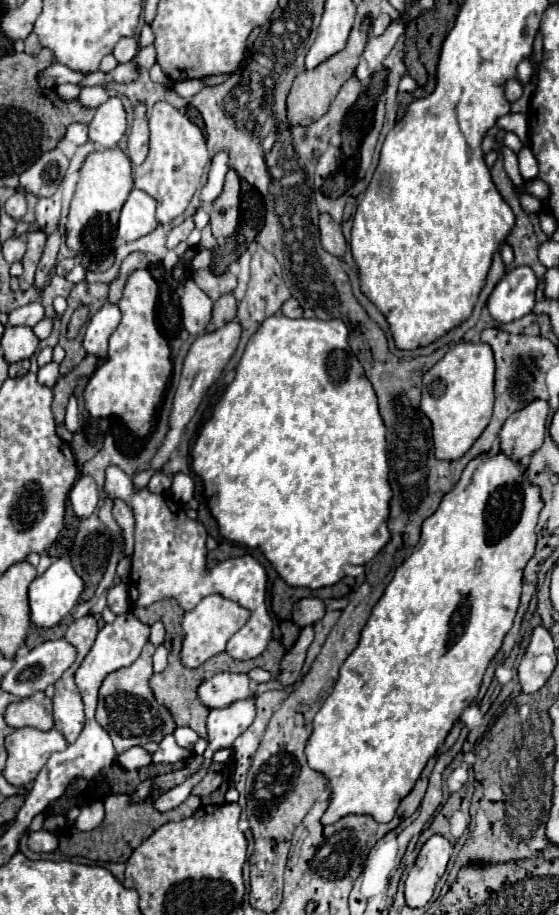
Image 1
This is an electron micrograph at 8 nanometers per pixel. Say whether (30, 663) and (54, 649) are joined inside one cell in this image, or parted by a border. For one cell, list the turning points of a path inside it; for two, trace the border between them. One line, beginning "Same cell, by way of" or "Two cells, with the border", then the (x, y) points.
Same cell, by way of (41, 653)

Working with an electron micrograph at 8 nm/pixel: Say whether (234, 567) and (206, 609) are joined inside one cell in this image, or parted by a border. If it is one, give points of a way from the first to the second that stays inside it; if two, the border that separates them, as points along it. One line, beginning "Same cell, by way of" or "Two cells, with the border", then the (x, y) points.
Two cells, with the border (184, 612), (193, 610), (205, 596), (220, 594), (223, 598), (232, 600), (245, 609), (246, 618), (243, 623)

